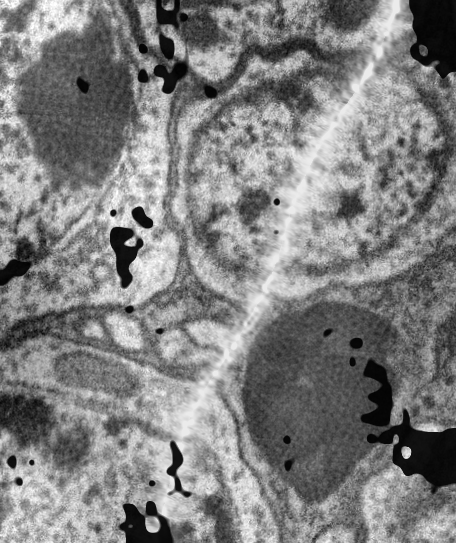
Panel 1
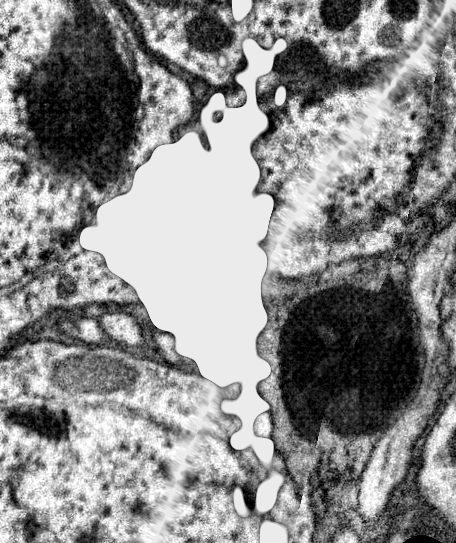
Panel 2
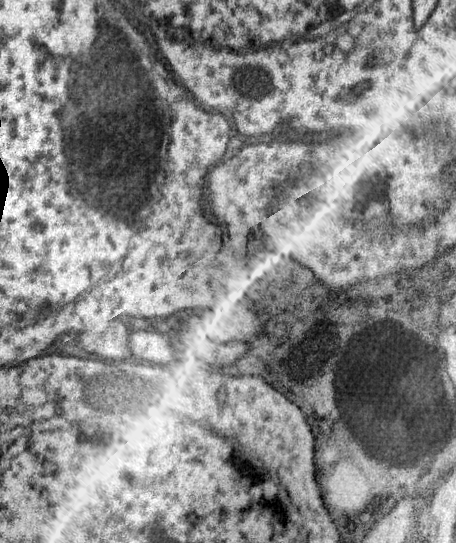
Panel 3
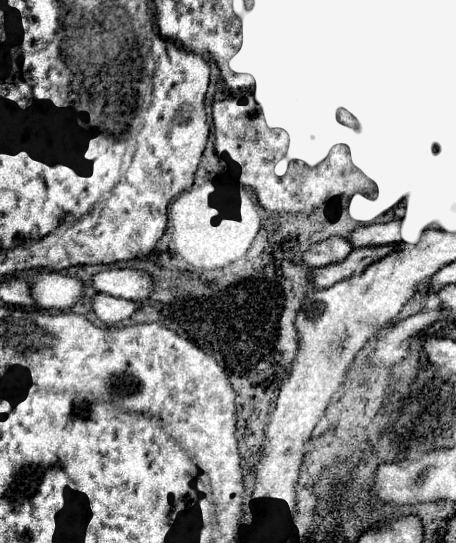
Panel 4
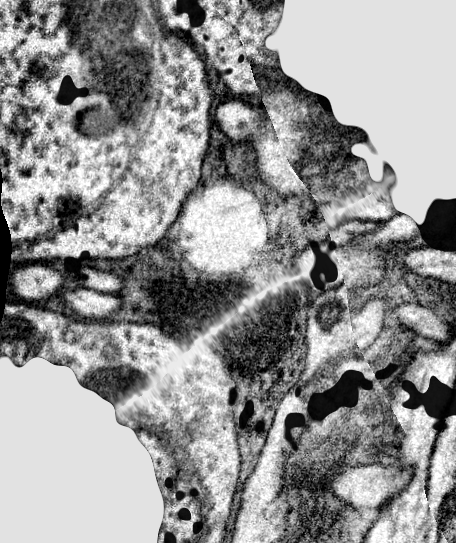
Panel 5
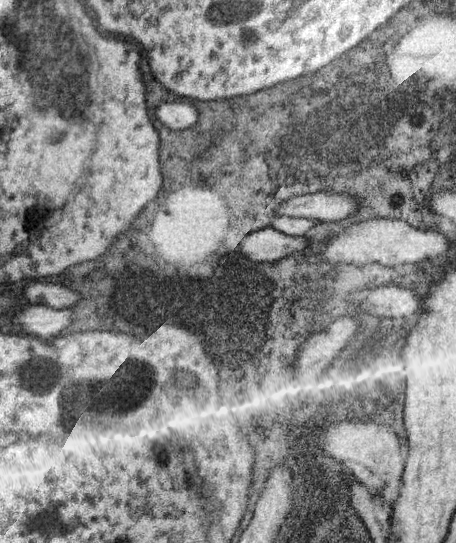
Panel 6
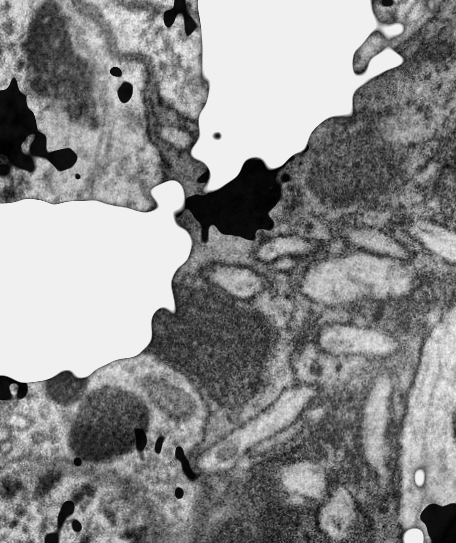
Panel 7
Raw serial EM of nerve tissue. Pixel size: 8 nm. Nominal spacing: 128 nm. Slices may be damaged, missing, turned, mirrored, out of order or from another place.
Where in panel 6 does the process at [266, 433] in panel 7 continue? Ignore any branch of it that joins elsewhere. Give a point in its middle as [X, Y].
[314, 356]

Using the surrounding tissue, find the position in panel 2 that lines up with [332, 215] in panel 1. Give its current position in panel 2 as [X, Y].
[349, 197]

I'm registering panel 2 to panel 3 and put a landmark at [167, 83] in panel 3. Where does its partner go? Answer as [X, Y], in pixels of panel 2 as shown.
[132, 49]

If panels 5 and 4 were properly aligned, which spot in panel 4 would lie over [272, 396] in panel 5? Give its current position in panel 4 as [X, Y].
[257, 400]

